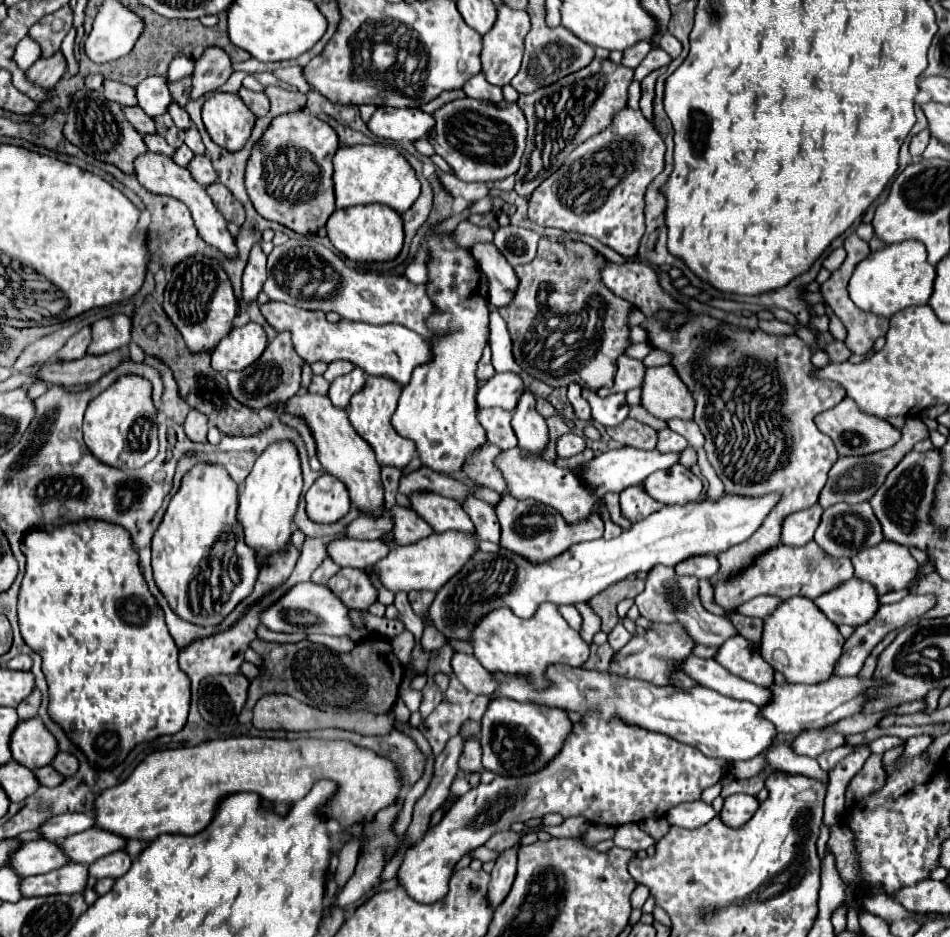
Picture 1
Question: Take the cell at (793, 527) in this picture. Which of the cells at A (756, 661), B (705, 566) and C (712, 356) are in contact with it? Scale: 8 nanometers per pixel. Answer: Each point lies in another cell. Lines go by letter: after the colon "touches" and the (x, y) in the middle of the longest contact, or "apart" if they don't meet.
A: apart
B: apart
C: touches (791, 513)

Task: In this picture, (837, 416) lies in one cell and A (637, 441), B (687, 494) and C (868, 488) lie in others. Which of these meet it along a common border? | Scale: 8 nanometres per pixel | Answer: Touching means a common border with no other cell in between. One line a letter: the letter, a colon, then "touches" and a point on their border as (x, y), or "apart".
A: apart
B: apart
C: touches (876, 451)

